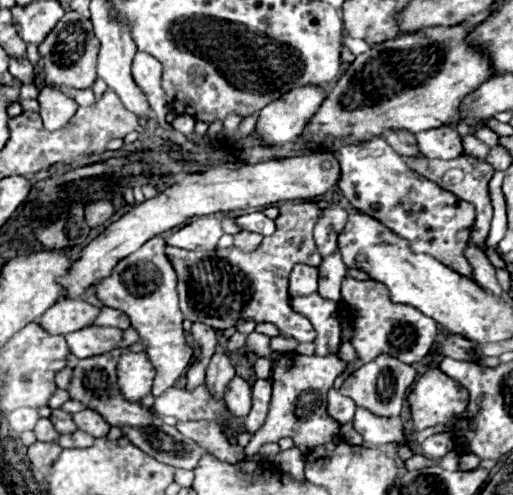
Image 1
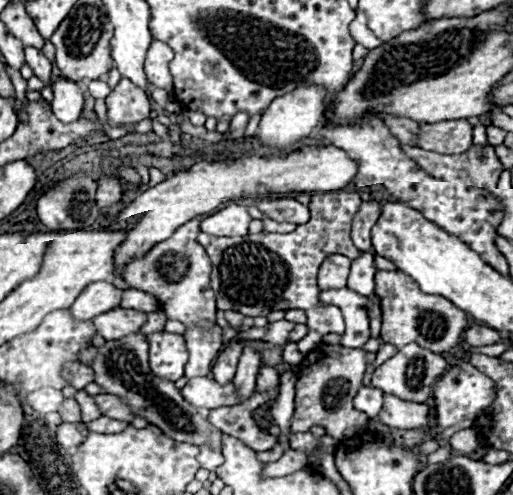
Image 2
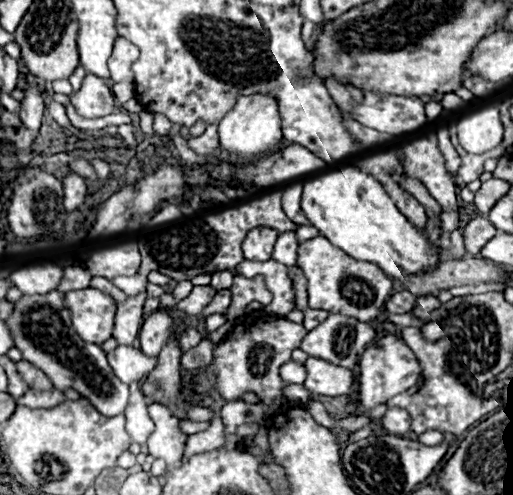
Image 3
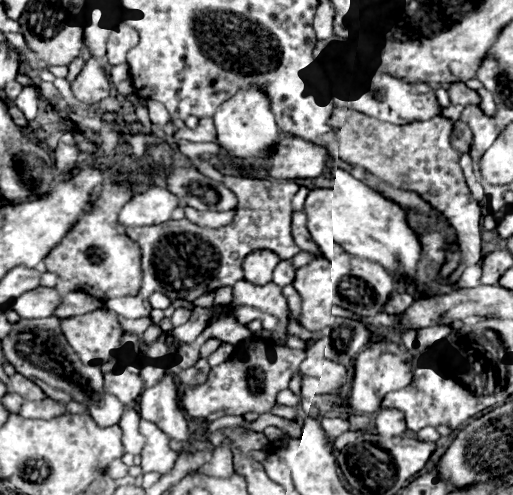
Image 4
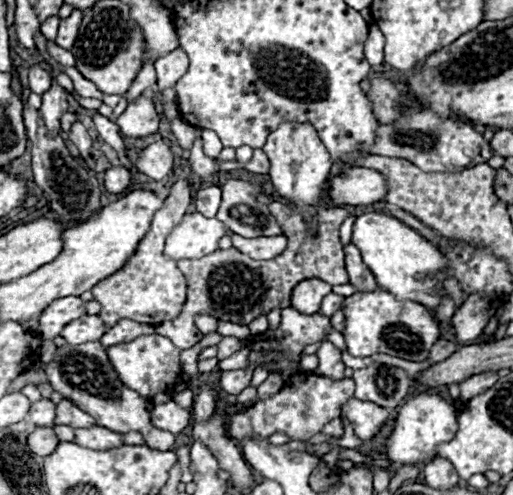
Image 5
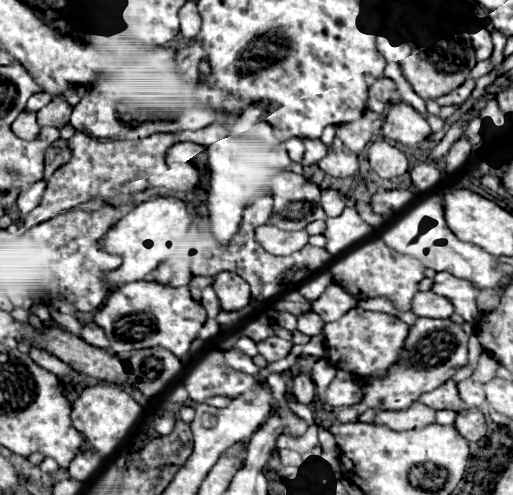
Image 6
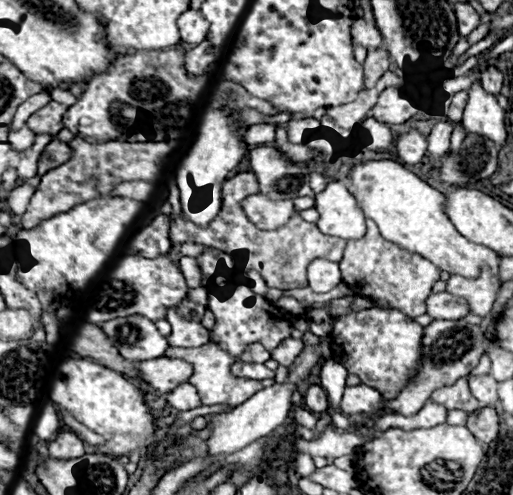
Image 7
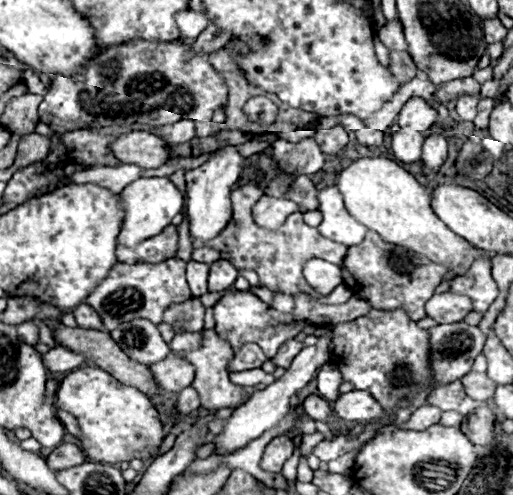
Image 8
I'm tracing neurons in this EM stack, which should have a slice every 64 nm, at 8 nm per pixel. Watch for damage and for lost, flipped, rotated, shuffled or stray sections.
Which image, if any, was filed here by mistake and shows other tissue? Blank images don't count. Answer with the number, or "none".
none

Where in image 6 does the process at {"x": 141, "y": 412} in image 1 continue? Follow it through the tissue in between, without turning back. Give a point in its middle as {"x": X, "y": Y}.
{"x": 431, "y": 351}

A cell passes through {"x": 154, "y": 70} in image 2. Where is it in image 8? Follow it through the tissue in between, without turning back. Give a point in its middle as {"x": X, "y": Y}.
{"x": 391, "y": 35}

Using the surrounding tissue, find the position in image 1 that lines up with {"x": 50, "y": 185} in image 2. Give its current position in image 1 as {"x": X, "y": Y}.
{"x": 40, "y": 201}

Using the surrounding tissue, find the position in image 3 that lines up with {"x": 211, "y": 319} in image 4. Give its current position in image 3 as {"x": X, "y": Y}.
{"x": 210, "y": 296}

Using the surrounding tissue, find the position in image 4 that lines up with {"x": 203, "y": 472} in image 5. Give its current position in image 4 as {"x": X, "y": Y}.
{"x": 151, "y": 444}

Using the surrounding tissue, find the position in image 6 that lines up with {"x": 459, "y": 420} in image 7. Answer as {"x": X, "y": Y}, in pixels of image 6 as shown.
{"x": 448, "y": 421}

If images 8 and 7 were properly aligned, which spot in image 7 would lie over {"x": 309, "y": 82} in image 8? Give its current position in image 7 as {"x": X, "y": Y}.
{"x": 281, "y": 74}

